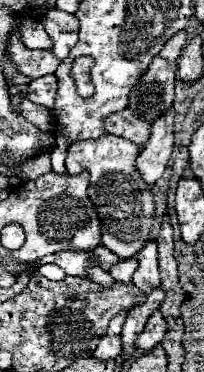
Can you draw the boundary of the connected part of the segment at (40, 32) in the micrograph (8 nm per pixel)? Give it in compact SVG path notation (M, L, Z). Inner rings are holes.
M32 18L20 22L20 38L28 48L46 48L46 50L52 48L52 40L46 34L44 26Z

